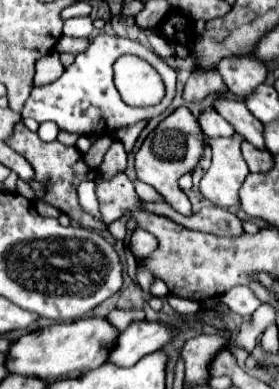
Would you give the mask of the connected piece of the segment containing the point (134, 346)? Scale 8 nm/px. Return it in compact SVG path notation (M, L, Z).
M132 321L128 329L116 337L106 361L118 367L132 367L144 355L154 353L166 345L170 337L170 327L160 321Z

